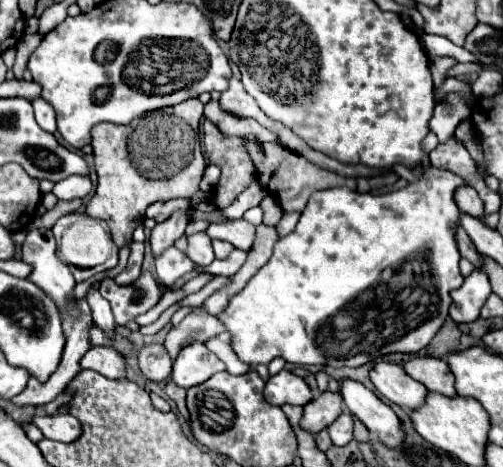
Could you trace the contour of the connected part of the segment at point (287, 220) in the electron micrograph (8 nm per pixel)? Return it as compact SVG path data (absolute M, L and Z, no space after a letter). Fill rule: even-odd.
M285 213L285 215L281 217L281 221L275 225L277 235L283 237L285 233L291 233L291 231L295 229L295 225L297 225L297 219L299 219L299 213Z

